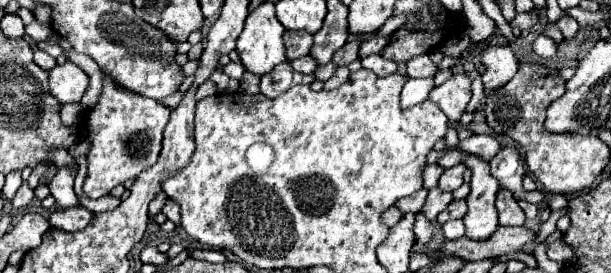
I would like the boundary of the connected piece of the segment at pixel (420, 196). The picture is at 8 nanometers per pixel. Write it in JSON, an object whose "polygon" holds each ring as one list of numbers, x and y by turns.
{"polygon":[[422,188,422,190,418,190,416,194,406,196,404,200,398,200,398,202,396,202,396,208,402,210,402,212,414,212,414,214,416,214,416,212,422,210,422,206,424,206,424,202,426,202,426,196,428,196,428,190]]}

